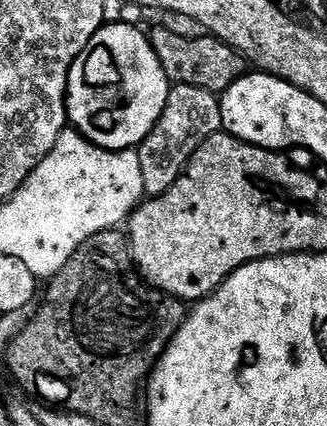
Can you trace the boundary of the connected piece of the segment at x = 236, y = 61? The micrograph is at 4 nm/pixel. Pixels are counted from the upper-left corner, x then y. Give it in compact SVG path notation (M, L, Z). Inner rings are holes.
M155 25L149 31L151 48L157 53L157 61L161 61L161 69L165 69L172 84L197 85L197 89L205 89L222 93L229 89L242 75L248 74L249 64L239 52L228 43L222 43L210 33L201 37L177 37L177 33L169 33L169 29Z

